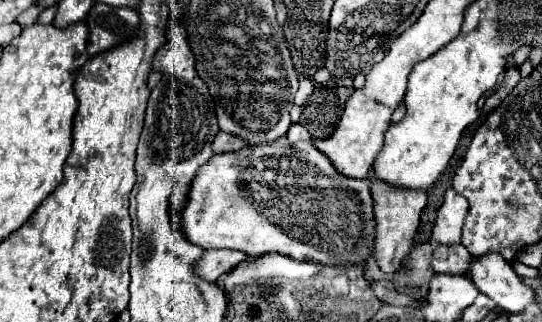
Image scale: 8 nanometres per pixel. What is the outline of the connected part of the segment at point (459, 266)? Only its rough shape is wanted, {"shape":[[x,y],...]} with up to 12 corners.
{"shape":[[438,245],[436,273],[464,275],[472,255],[464,245]]}

